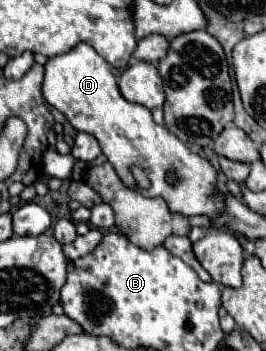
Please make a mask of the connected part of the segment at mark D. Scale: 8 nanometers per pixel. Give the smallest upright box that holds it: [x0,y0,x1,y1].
[42,41,224,219]

